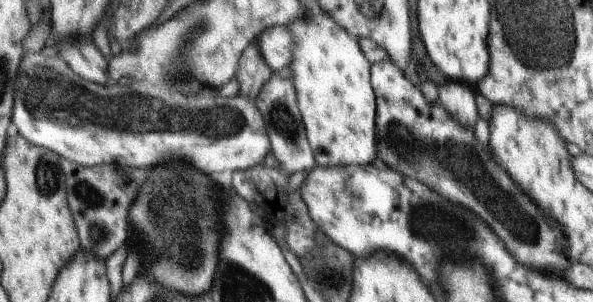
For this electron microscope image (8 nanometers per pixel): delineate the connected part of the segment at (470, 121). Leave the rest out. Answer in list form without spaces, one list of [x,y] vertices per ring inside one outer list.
[[[445,81],[438,85],[438,103],[449,117],[458,119],[462,127],[474,129],[475,121],[478,118],[478,110],[474,101],[474,90],[468,89],[462,83]]]

